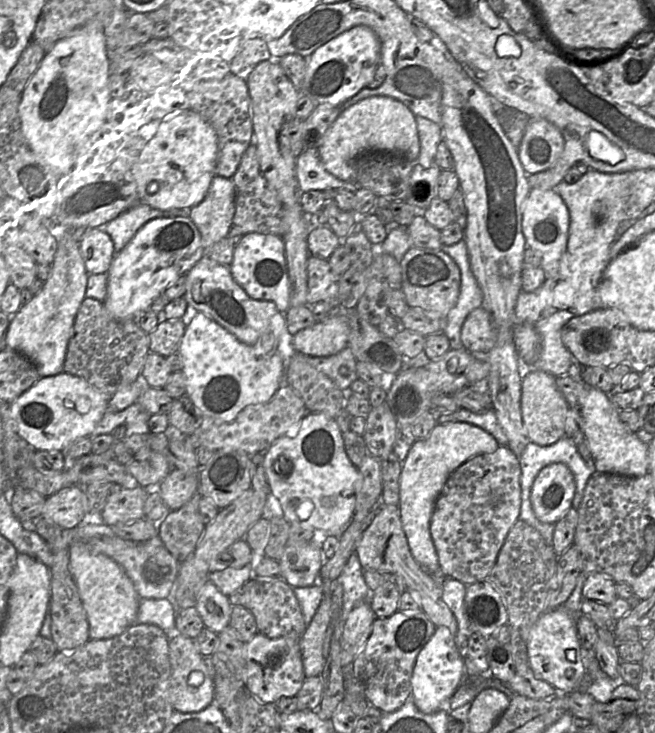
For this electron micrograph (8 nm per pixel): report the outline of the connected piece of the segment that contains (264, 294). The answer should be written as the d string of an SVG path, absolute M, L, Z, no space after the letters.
M247 233L234 246L233 260L229 265L233 279L255 300L273 301L285 313L290 307L290 279L287 270L284 241L274 234Z

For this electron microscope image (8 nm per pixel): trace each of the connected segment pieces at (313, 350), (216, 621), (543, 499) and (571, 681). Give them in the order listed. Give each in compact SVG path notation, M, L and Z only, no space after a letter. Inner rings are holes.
M336 316L316 322L293 335L293 346L305 355L325 357L335 355L349 346L349 324L346 316Z
M207 581L200 589L195 601L204 626L219 634L229 625L232 604L211 581Z
M564 463L545 466L537 475L531 502L536 517L546 523L557 523L572 507L576 482L570 468Z
M564 605L544 612L532 626L527 643L527 653L534 676L549 683L557 693L571 694L575 691L585 691L585 685L589 685L577 630L577 616L575 617ZM569 649L575 650L576 660L574 662L569 661L566 657Z

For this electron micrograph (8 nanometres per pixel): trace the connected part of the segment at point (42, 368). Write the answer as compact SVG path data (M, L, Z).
M52 215L50 231L56 239L56 251L48 277L41 289L28 302L10 316L3 334L3 346L16 350L29 358L36 366L40 377L52 376L63 371L67 346L73 334L77 311L83 301L88 272L78 250L78 241L70 234L70 228L57 224Z

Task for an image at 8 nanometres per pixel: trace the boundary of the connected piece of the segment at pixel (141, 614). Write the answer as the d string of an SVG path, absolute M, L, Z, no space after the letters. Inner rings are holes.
M171 597L140 599L136 623L153 624L161 628L170 639L176 633L176 606Z

